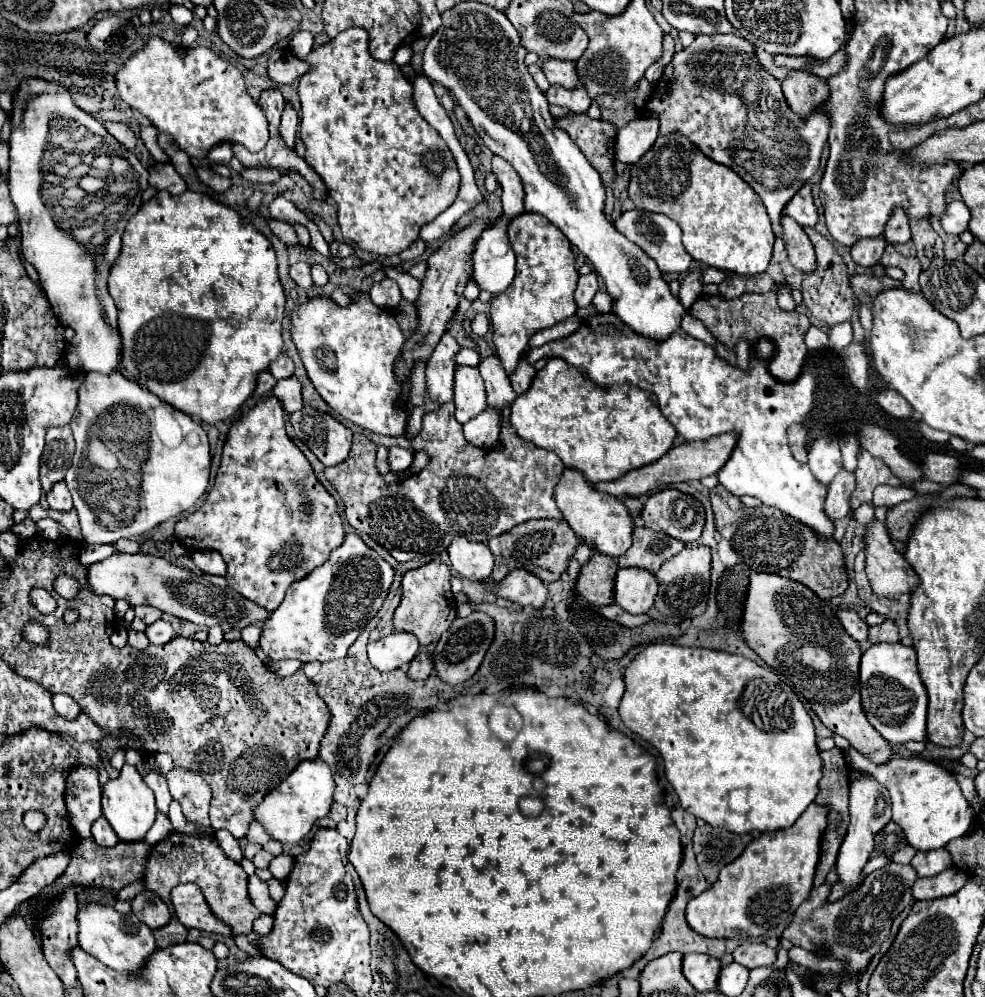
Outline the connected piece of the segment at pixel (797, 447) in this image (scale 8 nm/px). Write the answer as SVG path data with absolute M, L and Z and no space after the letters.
M794 423L788 427L788 445L792 449L792 455L800 463L806 463L806 427L804 425Z

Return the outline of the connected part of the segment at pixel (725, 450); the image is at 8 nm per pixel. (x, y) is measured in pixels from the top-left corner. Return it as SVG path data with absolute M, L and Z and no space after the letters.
M722 433L718 437L712 437L708 441L686 441L682 445L672 447L662 459L644 465L642 469L634 469L626 475L622 475L616 481L608 481L608 483L598 483L596 489L610 493L614 497L624 497L624 495L636 495L636 497L644 497L650 491L656 491L660 487L672 485L672 483L680 483L680 481L692 481L692 479L702 479L706 475L716 475L724 463L728 461L728 457L732 455L736 447L736 433Z

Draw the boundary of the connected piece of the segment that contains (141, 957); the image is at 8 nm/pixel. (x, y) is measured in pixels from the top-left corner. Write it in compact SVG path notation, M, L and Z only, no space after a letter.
M90 903L90 905L82 907L78 911L78 927L80 927L78 945L86 953L90 953L92 957L96 957L98 961L102 961L110 969L114 969L126 977L138 975L144 969L148 957L156 951L152 931L134 913L122 915L102 903Z

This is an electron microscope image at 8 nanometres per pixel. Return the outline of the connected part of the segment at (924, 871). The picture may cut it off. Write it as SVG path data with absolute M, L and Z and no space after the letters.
M946 847L932 849L932 851L918 851L912 859L912 865L918 871L918 877L932 877L952 867L952 857L946 851Z

